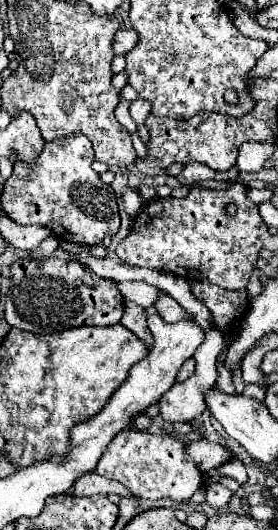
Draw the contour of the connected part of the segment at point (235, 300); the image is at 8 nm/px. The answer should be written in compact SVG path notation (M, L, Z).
M189 281L193 295L211 311L211 319L215 329L225 333L225 343L233 339L233 331L239 331L241 319L249 309L249 293L229 291L208 281Z

